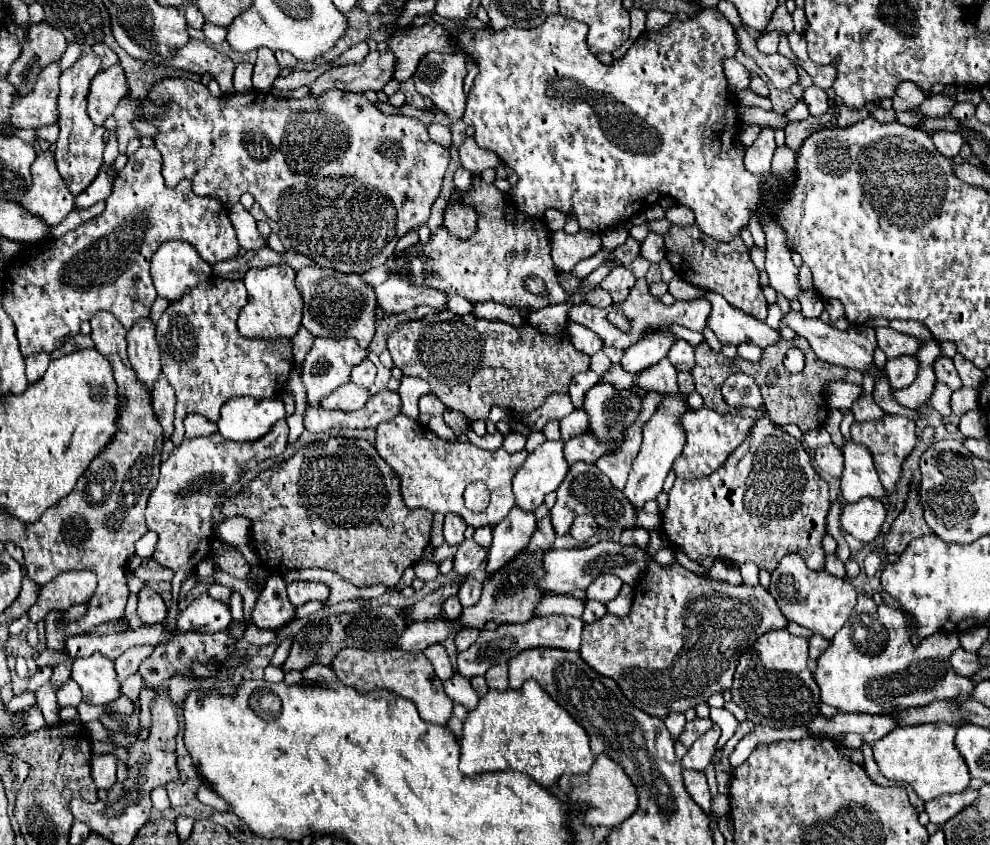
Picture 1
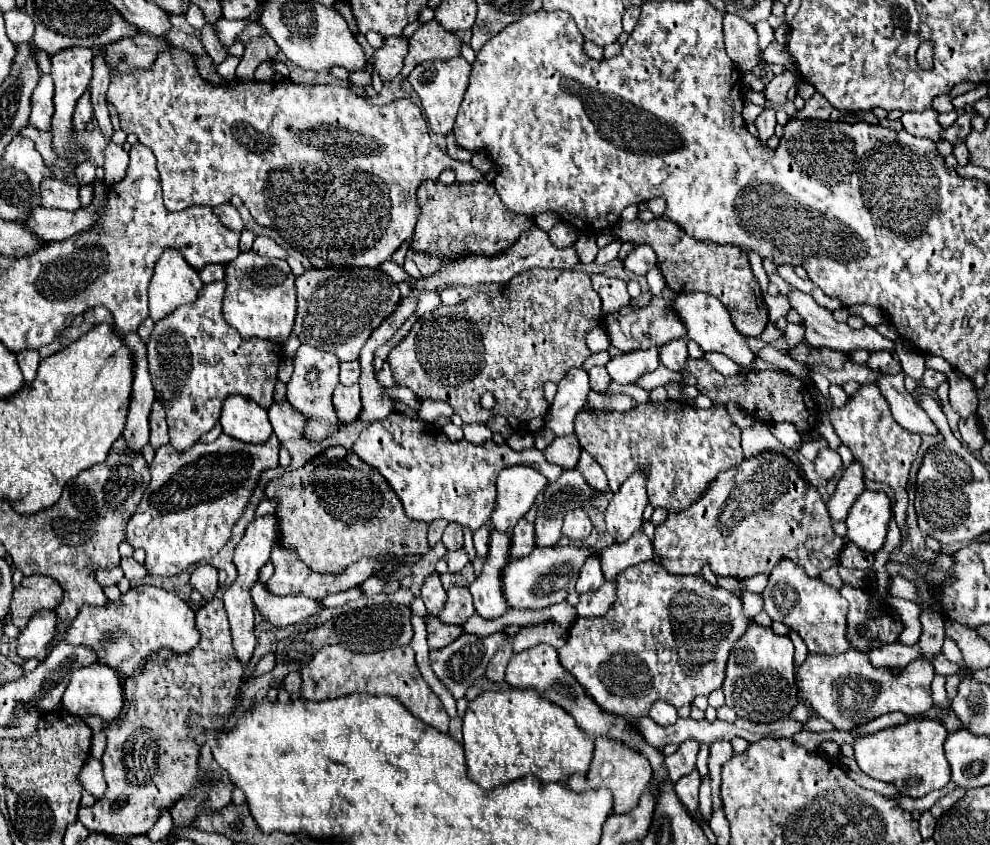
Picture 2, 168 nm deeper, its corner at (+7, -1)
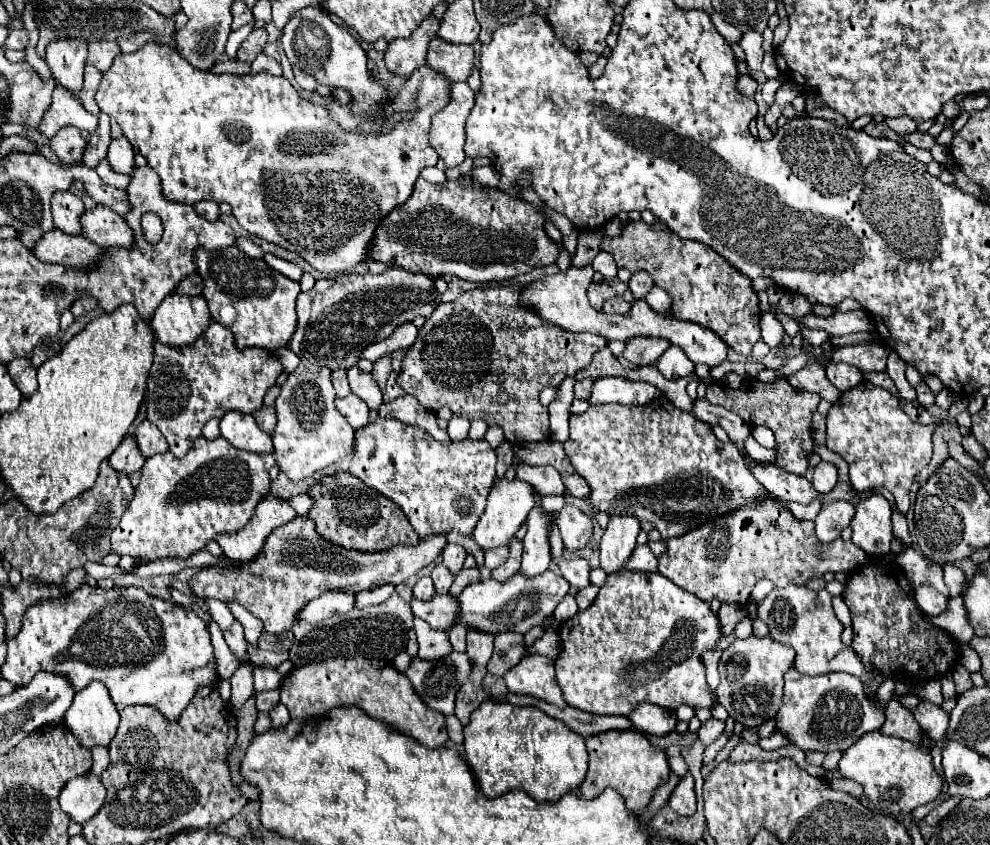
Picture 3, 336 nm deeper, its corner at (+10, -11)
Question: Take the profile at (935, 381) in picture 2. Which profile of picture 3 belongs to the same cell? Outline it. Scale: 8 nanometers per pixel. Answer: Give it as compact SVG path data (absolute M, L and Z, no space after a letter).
M920 383L920 385L916 387L916 401L918 401L922 407L930 407L930 405L934 403L934 393L930 391L928 385Z

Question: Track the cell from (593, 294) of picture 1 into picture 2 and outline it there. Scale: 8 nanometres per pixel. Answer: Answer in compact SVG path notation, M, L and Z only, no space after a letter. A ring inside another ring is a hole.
M529 269L507 283L503 295L473 295L457 307L441 305L429 317L419 317L409 335L389 351L387 363L399 385L409 387L421 399L443 399L463 423L485 423L493 415L503 415L517 433L537 433L545 425L547 401L543 399L543 383L559 383L569 369L581 367L591 355L585 345L585 333L591 331L603 309L599 293L591 287L591 279L581 271L549 271ZM483 393L493 393L495 407L483 409L479 399Z

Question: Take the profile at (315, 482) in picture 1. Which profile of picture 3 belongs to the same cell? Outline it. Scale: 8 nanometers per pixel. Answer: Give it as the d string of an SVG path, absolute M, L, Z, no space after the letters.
M348 471L324 477L316 487L308 491L308 495L314 499L310 517L316 521L316 531L324 539L346 549L382 551L398 543L416 545L416 539L420 539L396 503L392 503L378 491L372 491Z

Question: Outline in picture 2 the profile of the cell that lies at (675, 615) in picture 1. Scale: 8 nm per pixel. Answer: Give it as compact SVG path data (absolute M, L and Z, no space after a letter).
M645 561L617 575L617 601L605 615L593 619L579 617L573 623L567 645L559 649L559 659L605 711L631 719L647 717L657 701L665 701L679 709L691 705L697 695L707 697L721 689L729 651L751 623L753 619L743 613L741 595L715 587L701 575L675 577L661 565Z

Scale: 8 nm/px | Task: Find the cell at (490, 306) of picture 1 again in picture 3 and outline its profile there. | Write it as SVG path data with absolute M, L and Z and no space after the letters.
M388 267L380 275L342 273L334 279L320 279L312 291L298 295L298 329L288 347L310 363L348 369L356 365L364 347L390 337L398 325L418 315L432 315L434 309L436 293L430 275L412 275L410 271L400 271L400 267Z

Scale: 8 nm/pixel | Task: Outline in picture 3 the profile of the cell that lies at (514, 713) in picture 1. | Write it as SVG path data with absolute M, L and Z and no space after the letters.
M486 701L472 713L470 723L464 727L464 751L474 779L486 797L500 797L508 791L522 789L538 803L556 801L562 795L576 791L588 769L588 753L582 735L576 735L576 731L568 729L562 721L552 719L538 707L516 707L498 701Z

